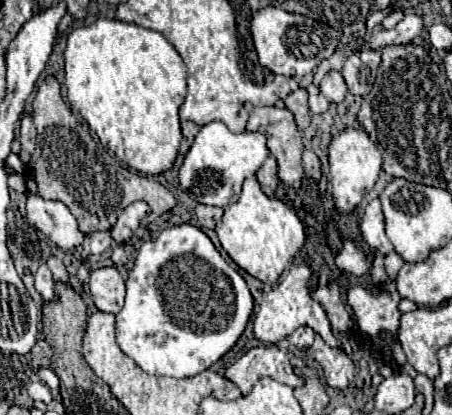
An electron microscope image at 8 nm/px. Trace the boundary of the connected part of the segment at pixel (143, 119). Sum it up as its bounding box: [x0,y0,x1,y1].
[64,17,186,173]

